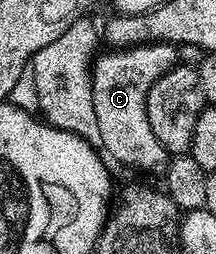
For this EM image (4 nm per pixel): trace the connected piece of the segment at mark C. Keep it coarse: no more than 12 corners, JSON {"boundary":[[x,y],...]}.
{"boundary":[[168,42],[115,47],[91,66],[102,152],[162,174],[147,96],[175,68]]}

